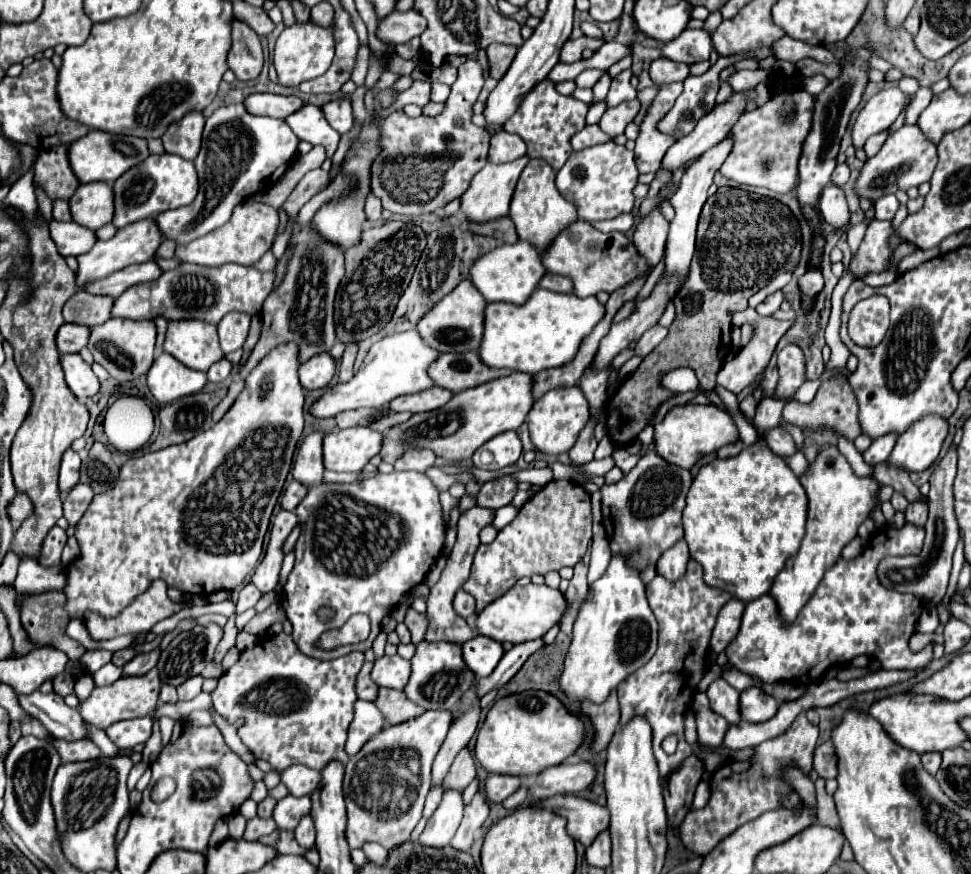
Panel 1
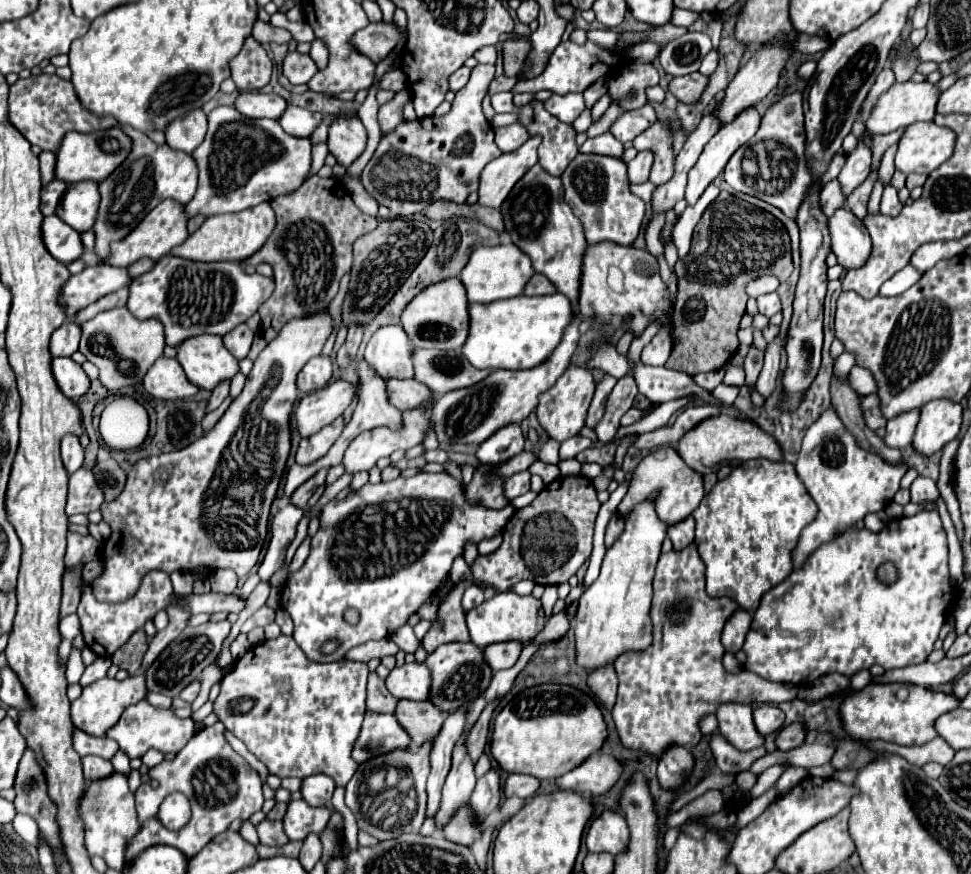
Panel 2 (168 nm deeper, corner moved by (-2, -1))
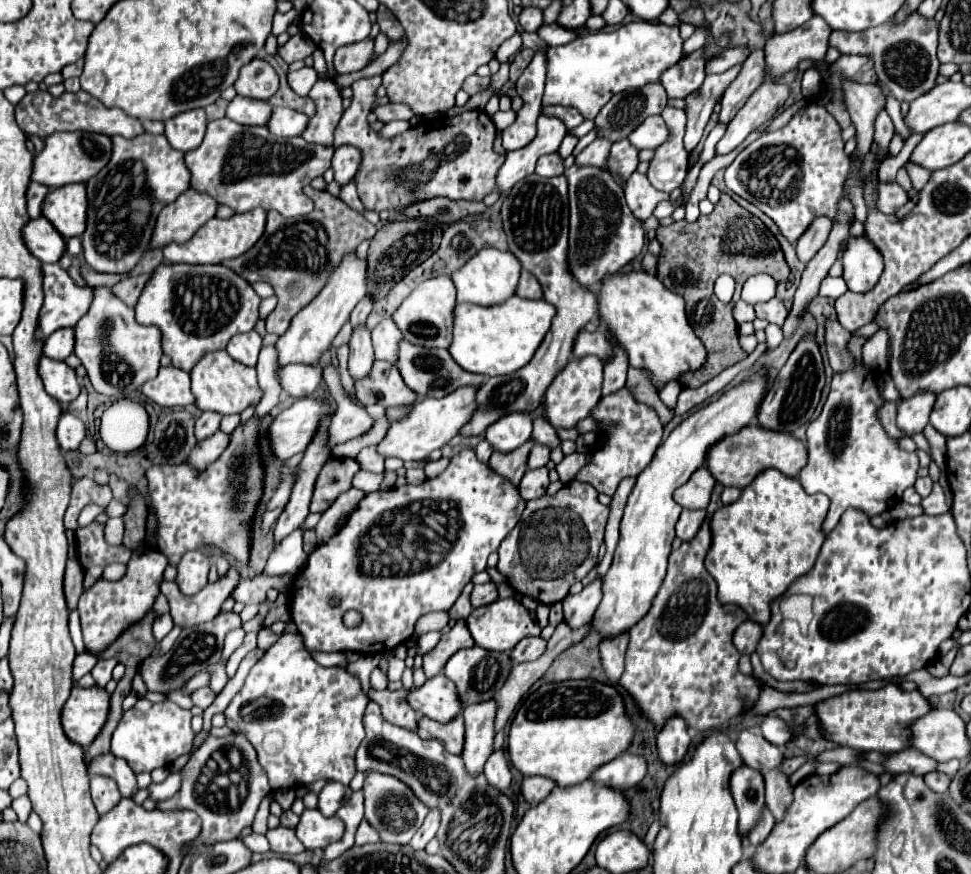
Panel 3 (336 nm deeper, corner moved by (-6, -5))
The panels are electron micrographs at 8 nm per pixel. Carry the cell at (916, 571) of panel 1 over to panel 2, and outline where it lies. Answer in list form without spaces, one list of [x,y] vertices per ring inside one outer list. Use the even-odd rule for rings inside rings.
[[[883,563],[877,569],[877,577],[881,583],[893,583],[897,579],[897,567],[893,563]]]

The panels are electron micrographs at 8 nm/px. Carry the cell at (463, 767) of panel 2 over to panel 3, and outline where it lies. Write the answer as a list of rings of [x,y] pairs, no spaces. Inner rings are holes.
[[[495,699],[467,705],[463,711],[465,751],[461,757],[463,757],[465,767],[471,775],[479,775],[483,771],[487,757],[493,753],[495,715],[497,715],[497,701]]]

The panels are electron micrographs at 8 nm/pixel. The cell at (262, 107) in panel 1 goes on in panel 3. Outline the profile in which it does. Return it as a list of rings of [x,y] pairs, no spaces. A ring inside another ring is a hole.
[[[235,97],[229,107],[227,107],[227,117],[235,123],[241,125],[263,125],[265,121],[269,121],[271,115],[271,105],[269,103],[261,103],[255,99],[245,99],[245,97]]]

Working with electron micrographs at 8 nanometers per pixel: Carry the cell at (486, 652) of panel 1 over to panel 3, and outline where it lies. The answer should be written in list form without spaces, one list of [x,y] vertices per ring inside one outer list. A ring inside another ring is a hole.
[[[529,637],[523,639],[521,643],[517,643],[517,647],[513,649],[513,663],[523,663],[523,661],[535,661],[539,659],[547,649],[547,639],[543,637]]]

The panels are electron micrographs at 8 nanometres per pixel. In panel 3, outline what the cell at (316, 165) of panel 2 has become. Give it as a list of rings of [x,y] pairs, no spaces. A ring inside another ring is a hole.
[[[319,79],[309,97],[315,103],[315,115],[309,119],[305,131],[301,137],[307,143],[321,143],[321,145],[333,145],[333,131],[343,115],[341,107],[341,95],[333,81]]]

